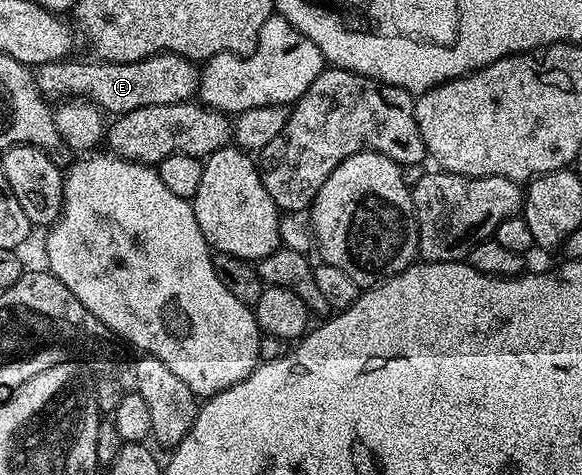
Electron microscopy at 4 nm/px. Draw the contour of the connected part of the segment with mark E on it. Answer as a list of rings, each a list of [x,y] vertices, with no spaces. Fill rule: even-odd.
[[[159,52],[138,62],[93,59],[92,64],[83,64],[72,59],[41,64],[35,69],[36,85],[45,98],[87,98],[105,114],[123,114],[130,110],[142,110],[142,106],[183,104],[191,101],[200,87],[197,65],[177,52]]]

